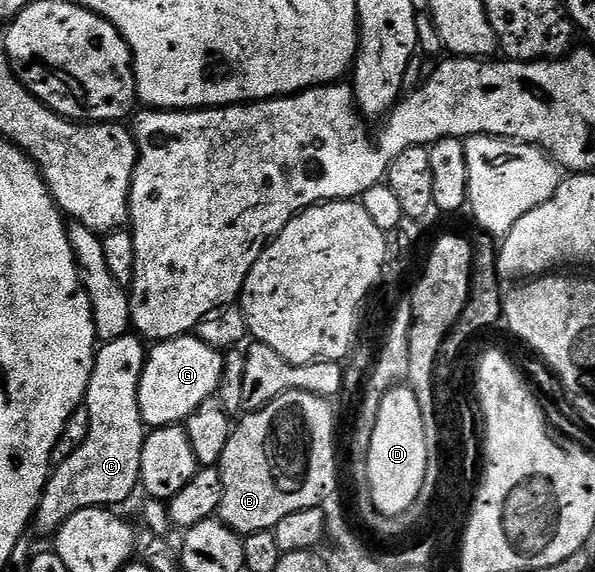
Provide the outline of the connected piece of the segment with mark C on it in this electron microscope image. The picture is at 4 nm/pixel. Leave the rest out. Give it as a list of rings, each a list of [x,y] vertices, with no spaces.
[[[133,332],[104,343],[96,351],[83,403],[83,411],[85,410],[86,416],[89,417],[89,431],[86,432],[85,439],[58,466],[56,463],[48,482],[45,483],[45,491],[41,493],[41,500],[35,511],[35,526],[37,522],[39,533],[52,535],[62,523],[80,510],[92,506],[116,507],[116,502],[127,501],[132,496],[133,489],[138,489],[137,469],[141,463],[147,427],[141,421],[141,413],[137,410],[137,379],[140,378],[141,368],[145,365],[146,353],[146,343]]]

